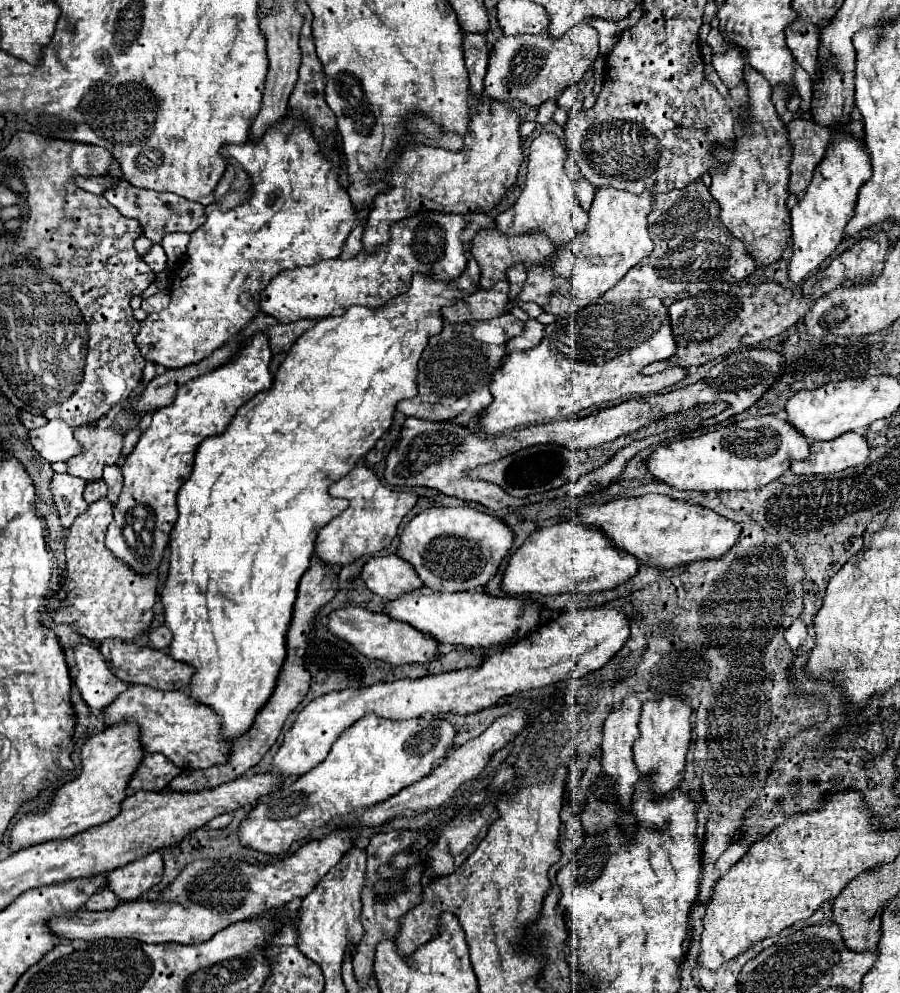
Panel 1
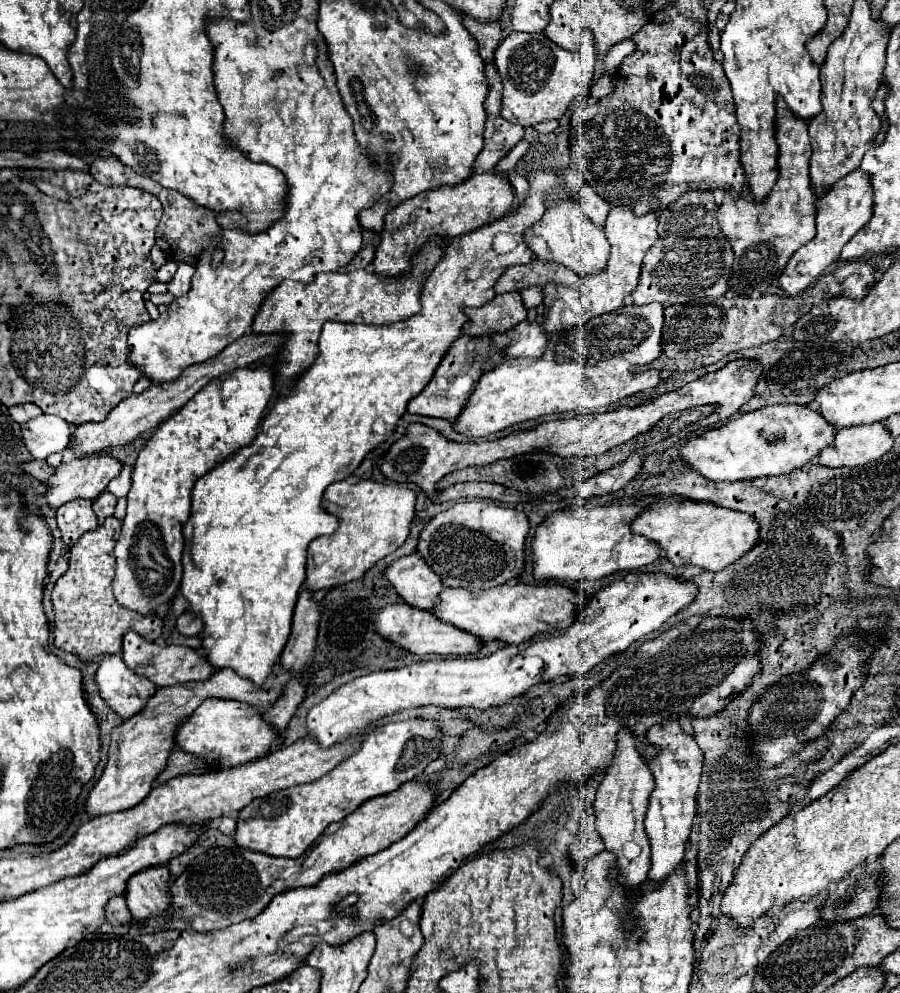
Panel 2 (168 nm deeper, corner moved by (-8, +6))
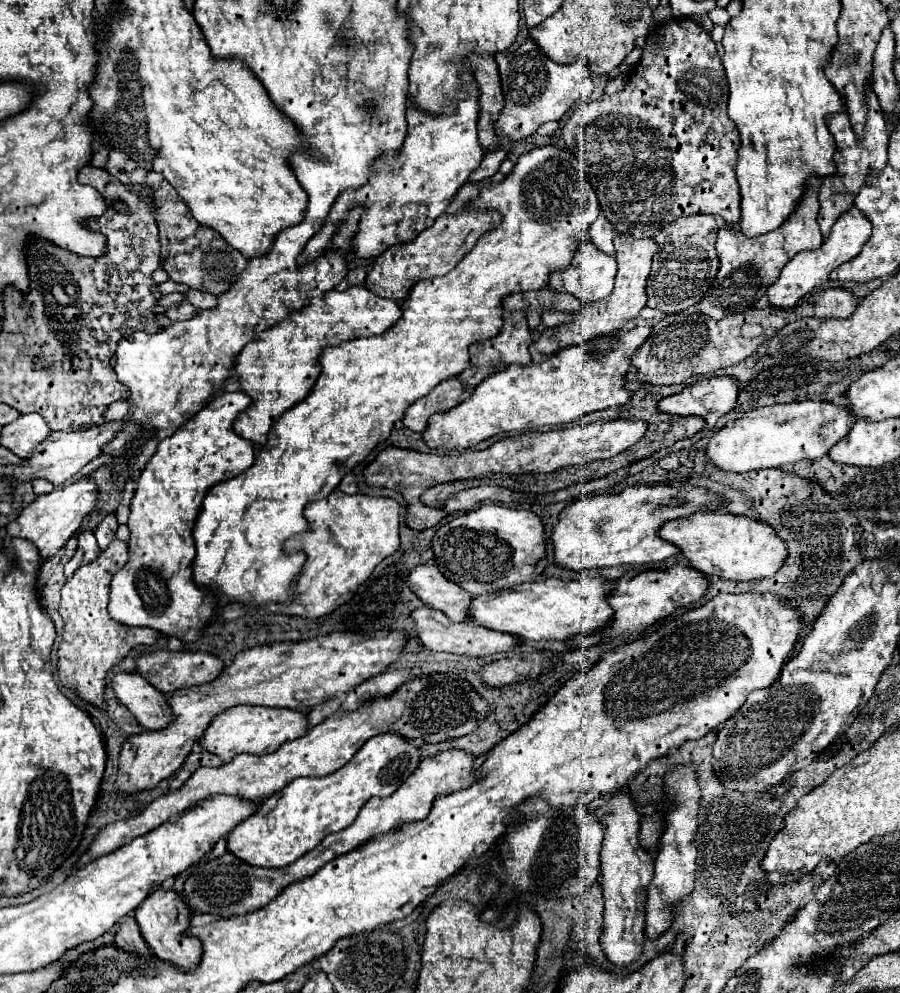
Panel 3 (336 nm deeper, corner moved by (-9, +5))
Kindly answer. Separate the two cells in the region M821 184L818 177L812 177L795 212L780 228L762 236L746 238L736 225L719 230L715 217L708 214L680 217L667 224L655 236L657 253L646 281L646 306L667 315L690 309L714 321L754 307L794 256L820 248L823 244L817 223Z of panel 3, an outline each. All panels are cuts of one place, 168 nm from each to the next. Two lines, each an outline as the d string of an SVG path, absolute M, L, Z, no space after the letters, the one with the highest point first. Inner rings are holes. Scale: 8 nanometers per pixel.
M812 177L795 212L773 232L746 238L736 225L728 229L718 229L715 250L719 257L719 271L706 295L703 295L703 298L694 305L693 312L704 314L714 321L741 314L744 310L754 307L755 302L765 296L767 288L777 281L781 269L794 256L799 255L799 252L820 248L824 241L817 223L820 212L818 195L821 184L822 181L818 177Z
M698 214L674 220L655 236L657 253L646 281L647 307L667 315L693 310L711 288L719 271L719 257L715 250L717 235L715 217Z

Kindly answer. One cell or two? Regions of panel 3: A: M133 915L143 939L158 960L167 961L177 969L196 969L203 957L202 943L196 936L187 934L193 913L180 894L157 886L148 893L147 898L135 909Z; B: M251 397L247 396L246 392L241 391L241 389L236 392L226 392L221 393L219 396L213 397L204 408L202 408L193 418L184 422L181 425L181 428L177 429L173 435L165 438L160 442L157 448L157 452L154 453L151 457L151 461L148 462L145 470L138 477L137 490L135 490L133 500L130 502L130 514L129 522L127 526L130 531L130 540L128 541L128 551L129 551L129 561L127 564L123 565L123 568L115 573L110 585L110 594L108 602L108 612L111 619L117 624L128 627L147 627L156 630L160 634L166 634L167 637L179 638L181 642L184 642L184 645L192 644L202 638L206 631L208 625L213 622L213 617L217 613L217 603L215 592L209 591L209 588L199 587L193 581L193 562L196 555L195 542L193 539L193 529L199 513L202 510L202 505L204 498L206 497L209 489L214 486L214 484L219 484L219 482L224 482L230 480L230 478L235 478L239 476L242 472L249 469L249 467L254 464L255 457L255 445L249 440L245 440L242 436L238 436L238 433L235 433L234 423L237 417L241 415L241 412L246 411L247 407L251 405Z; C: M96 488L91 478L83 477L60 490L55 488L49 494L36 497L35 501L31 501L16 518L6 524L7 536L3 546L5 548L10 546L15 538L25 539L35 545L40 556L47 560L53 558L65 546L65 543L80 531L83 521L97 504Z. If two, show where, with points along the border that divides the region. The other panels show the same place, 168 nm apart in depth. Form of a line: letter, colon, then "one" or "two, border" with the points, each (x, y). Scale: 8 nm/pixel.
A: one
B: one
C: one

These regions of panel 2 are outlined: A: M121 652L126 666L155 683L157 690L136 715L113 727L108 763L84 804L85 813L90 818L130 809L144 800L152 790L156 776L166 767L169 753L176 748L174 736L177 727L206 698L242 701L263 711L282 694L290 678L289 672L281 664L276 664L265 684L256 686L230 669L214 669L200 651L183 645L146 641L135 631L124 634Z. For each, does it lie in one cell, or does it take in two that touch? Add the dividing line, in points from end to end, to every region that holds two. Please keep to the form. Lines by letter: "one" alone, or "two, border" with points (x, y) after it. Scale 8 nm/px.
A: two, border (216, 671), (204, 680), (189, 680), (157, 688)

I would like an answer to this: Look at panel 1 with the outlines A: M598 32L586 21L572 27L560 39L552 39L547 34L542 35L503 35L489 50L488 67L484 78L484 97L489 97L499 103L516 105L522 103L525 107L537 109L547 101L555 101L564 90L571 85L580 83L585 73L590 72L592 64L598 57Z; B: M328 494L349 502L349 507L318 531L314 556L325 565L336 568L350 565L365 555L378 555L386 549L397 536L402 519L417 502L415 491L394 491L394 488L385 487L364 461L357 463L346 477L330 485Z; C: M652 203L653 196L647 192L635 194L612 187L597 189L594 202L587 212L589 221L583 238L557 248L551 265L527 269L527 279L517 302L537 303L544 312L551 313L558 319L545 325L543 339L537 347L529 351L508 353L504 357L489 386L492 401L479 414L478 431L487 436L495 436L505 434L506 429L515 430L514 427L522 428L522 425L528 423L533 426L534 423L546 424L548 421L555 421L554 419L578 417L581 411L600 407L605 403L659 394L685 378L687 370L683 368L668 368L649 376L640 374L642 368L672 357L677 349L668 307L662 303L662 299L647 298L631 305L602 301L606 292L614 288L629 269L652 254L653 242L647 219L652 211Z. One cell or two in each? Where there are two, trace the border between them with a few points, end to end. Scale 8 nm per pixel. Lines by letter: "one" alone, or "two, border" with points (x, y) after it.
A: one
B: one
C: two, border (601, 301), (582, 308), (570, 316), (560, 316), (558, 318)

